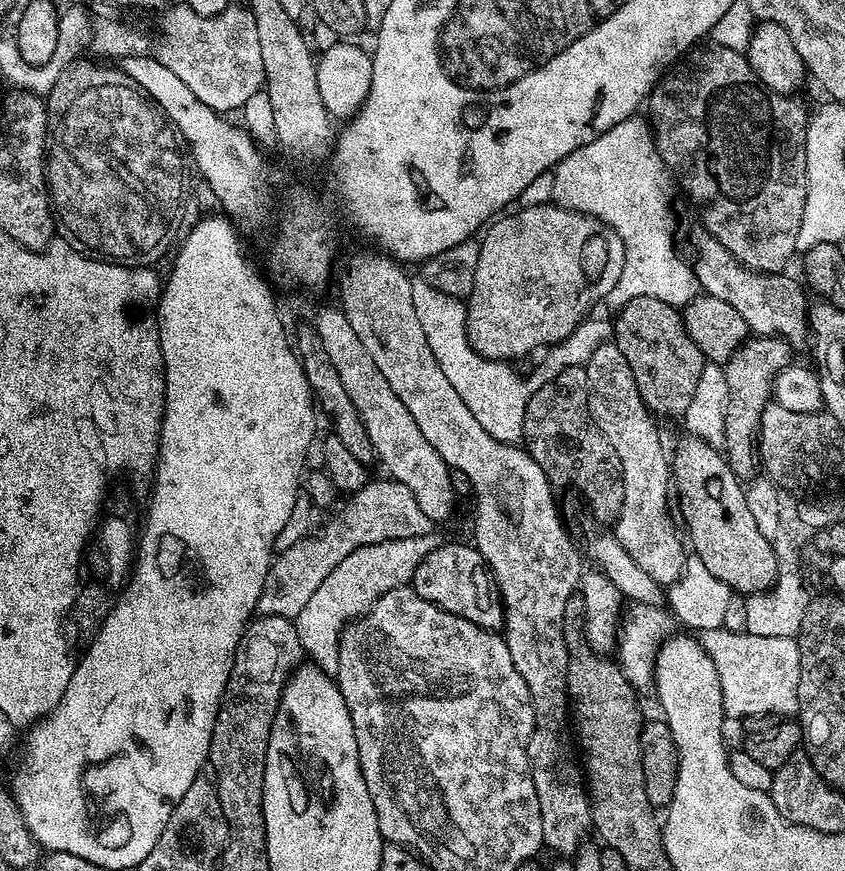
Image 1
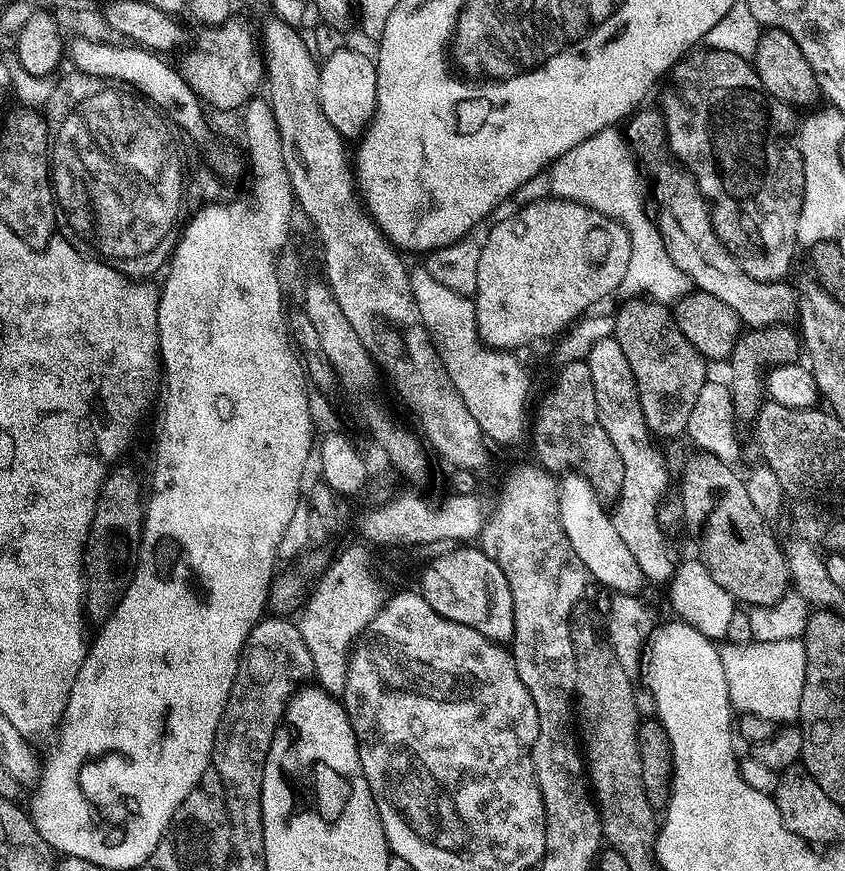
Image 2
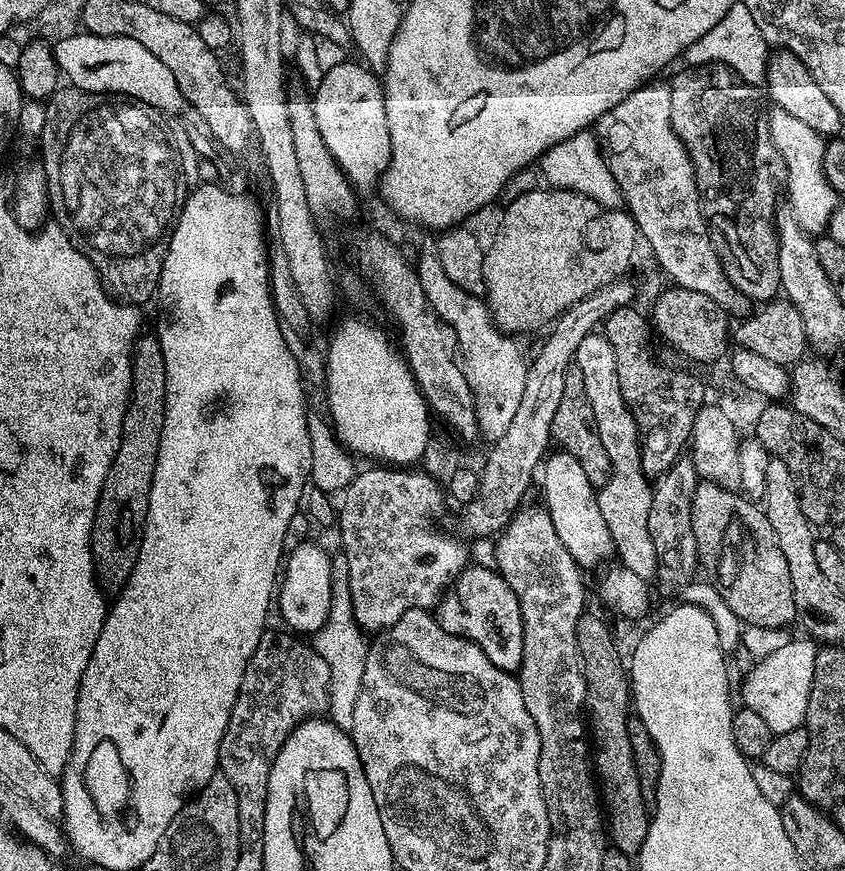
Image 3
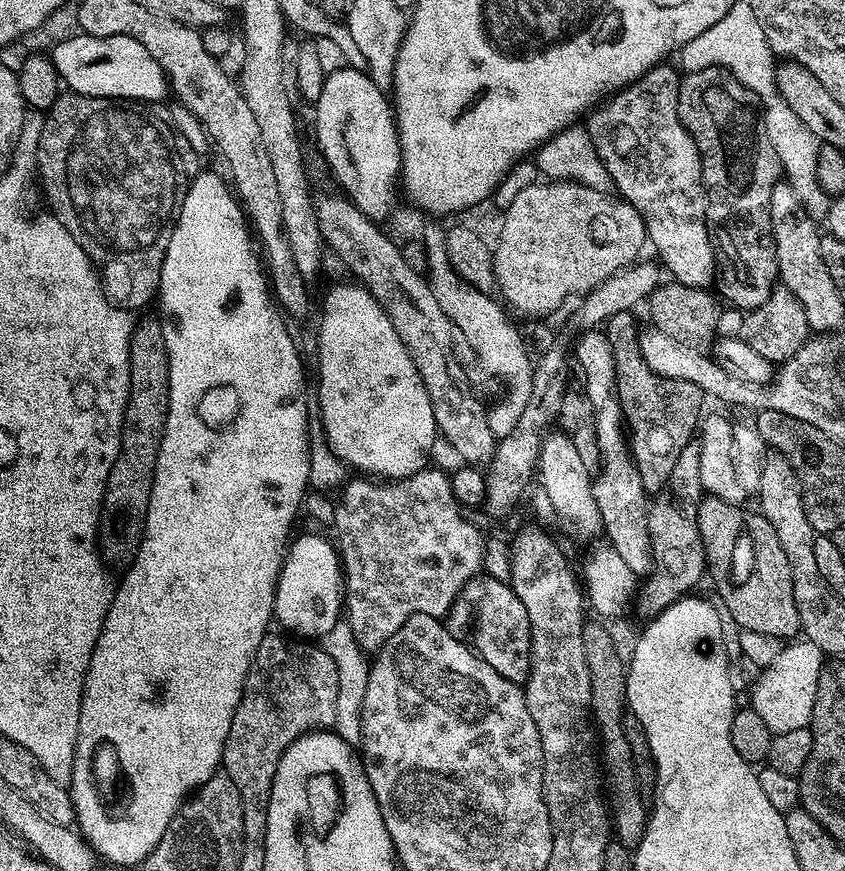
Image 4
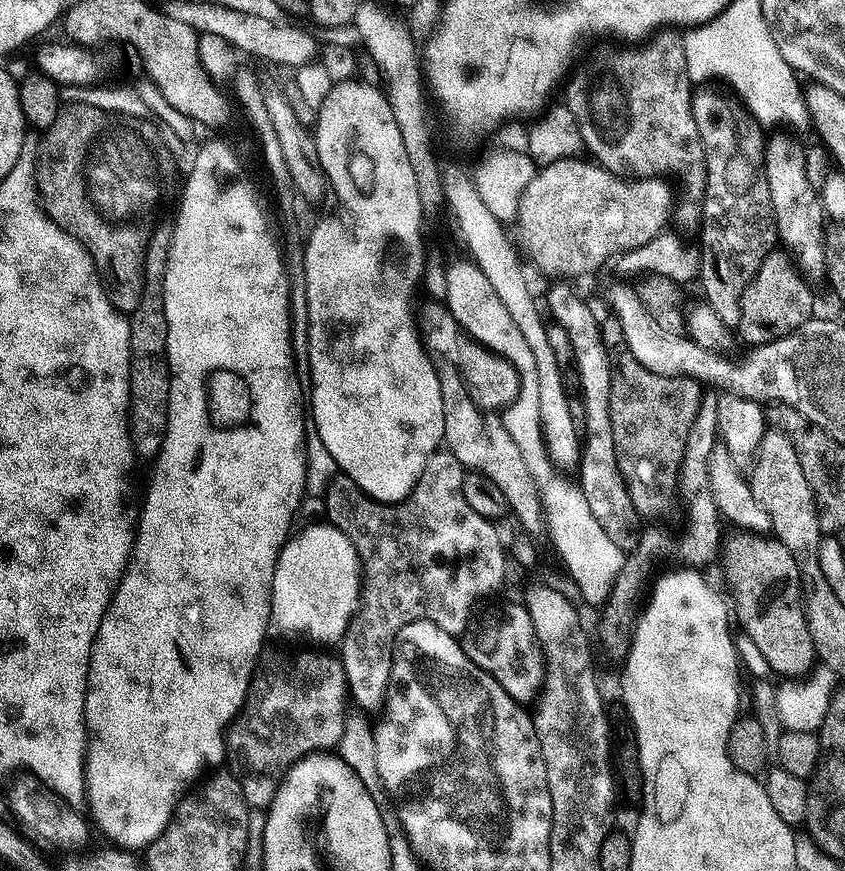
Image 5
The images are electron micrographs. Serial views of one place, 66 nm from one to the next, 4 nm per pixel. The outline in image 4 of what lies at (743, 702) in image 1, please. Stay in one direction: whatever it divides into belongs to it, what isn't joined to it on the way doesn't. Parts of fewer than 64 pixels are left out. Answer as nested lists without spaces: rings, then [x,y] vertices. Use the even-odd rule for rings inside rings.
[[[807,638],[797,639],[794,643],[796,642],[790,648],[781,647],[776,660],[759,673],[760,681],[750,700],[750,706],[758,714],[758,718],[762,718],[762,722],[766,722],[766,726],[774,734],[786,730],[802,730],[811,725],[820,678],[826,671],[824,652],[818,650],[814,642]]]

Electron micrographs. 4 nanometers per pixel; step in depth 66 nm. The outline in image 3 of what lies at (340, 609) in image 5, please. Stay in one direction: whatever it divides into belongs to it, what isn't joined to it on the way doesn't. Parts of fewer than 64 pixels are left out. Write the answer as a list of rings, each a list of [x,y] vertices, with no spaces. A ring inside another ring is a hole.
[[[300,544],[296,549],[289,551],[286,563],[282,568],[282,579],[278,584],[278,608],[280,604],[280,616],[285,620],[287,627],[296,634],[314,634],[326,622],[332,605],[332,582],[334,573],[329,553],[324,553],[316,544]]]

